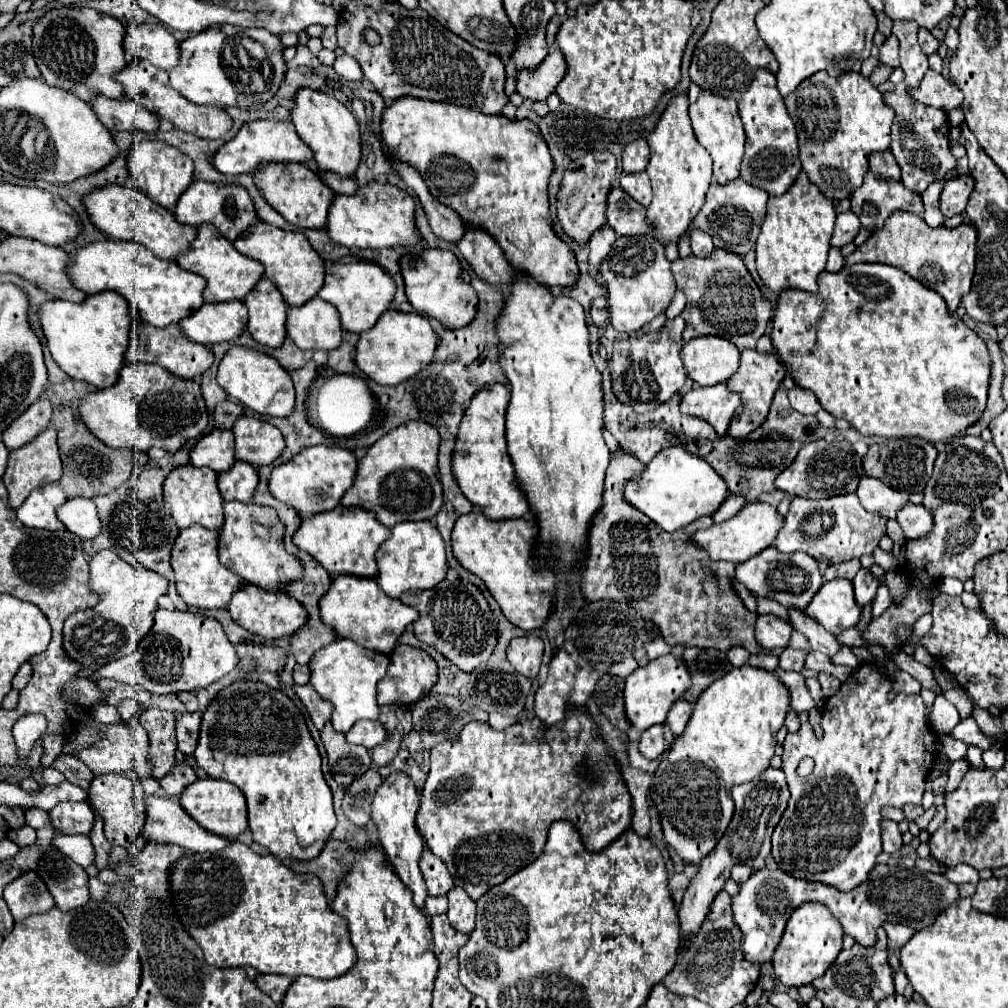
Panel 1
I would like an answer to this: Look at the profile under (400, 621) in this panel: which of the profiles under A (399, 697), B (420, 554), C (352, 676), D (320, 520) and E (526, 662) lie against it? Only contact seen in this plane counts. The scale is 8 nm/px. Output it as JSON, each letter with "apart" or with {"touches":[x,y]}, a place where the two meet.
{"A":{"touches":[393,649]},"B":{"touches":[383,590]},"C":{"touches":[363,645]},"D":{"touches":[353,574]},"E":"apart"}

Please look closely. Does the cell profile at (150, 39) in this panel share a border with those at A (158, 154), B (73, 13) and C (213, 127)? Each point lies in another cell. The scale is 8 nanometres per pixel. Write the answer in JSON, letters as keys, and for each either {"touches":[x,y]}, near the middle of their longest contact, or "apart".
{"A":"apart","B":{"touches":[123,44]},"C":{"touches":[151,64]}}

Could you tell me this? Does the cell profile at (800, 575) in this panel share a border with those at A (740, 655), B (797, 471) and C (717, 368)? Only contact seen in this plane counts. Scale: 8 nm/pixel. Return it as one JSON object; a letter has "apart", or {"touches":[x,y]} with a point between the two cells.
{"A":"apart","B":"apart","C":"apart"}

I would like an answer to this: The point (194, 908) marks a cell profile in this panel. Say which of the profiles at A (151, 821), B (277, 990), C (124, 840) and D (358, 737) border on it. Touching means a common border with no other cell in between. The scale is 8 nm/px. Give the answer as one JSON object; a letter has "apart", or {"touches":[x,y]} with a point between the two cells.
{"A":{"touches":[208,851]},"B":{"touches":[276,974]},"C":"apart","D":"apart"}

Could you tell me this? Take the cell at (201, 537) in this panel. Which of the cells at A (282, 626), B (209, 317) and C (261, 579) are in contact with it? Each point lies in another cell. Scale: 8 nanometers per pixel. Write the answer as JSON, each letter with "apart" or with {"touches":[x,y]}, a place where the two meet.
{"A":{"touches":[234,593]},"B":"apart","C":{"touches":[221,561]}}

